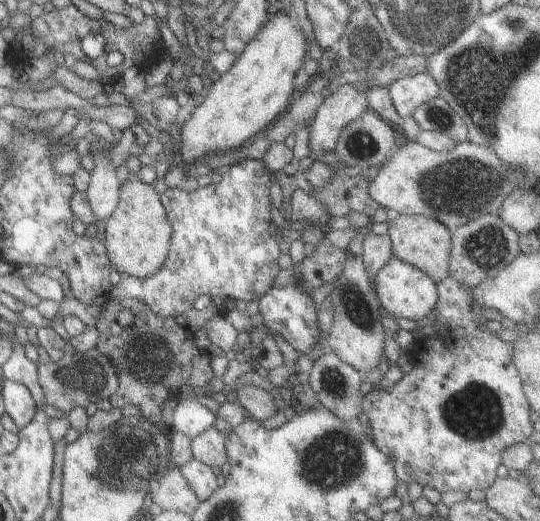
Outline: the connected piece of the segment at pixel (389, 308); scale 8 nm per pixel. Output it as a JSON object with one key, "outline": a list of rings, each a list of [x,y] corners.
{"outline":[[[391,257],[372,277],[375,285],[373,292],[380,301],[382,312],[388,316],[406,318],[420,323],[424,322],[424,317],[436,304],[437,292],[434,282],[416,266],[410,266],[395,257]]]}

